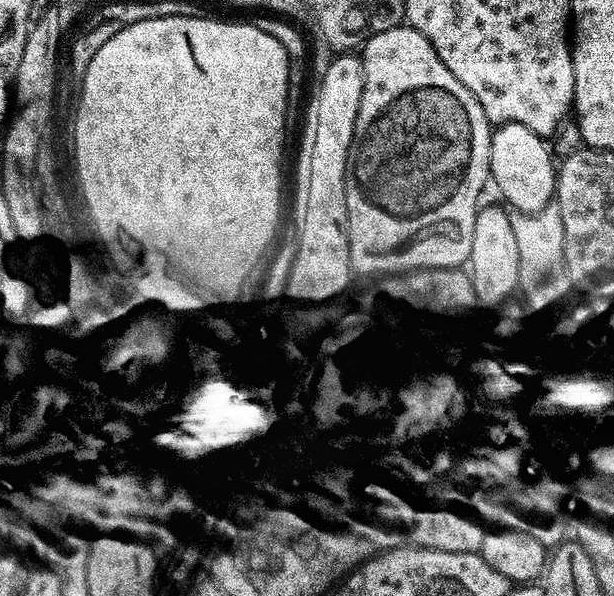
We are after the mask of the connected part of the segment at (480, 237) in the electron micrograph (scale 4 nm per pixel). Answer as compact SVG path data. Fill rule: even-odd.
M481 206L474 221L474 245L470 245L466 270L472 276L476 301L481 308L499 308L517 294L520 286L518 244L514 242L512 215L503 206L500 207Z

